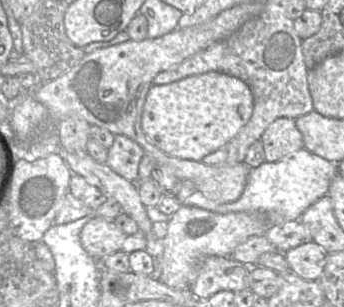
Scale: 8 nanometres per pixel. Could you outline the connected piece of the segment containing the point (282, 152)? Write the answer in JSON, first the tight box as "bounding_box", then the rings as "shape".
{"bounding_box":[261,118,304,162],"shape":[[[278,118],[265,129],[261,142],[266,162],[278,161],[304,148],[303,136],[298,130],[295,120]]]}

